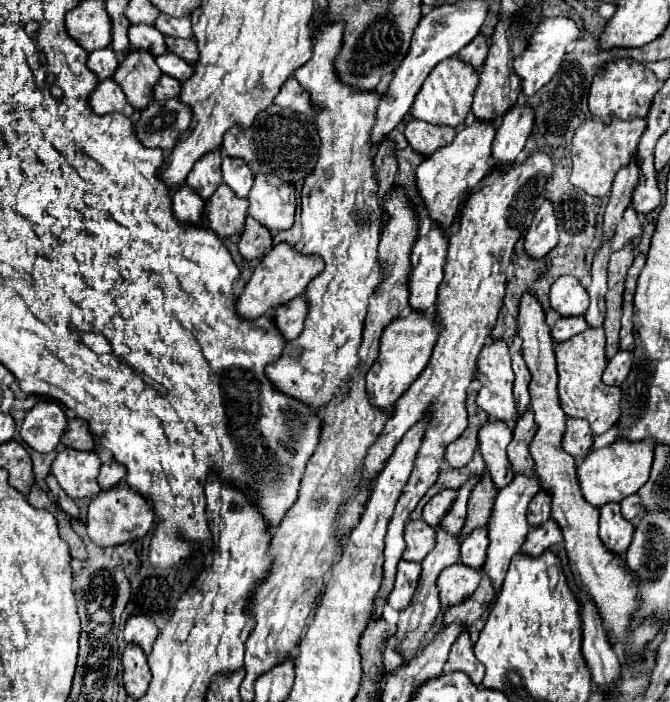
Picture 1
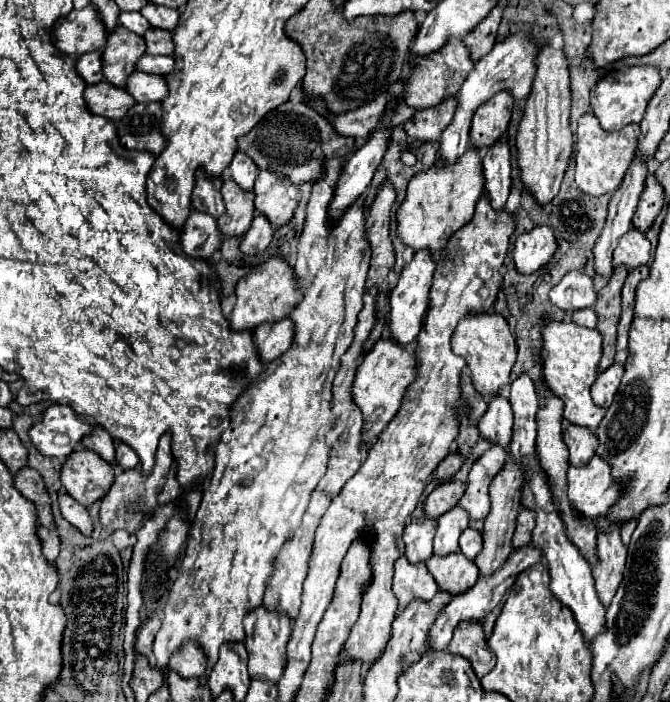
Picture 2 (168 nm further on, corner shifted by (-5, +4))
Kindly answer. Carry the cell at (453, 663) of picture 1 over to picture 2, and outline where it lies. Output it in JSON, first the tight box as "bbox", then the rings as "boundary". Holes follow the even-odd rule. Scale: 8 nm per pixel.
{"bbox":[448,623,494,679],"boundary":[[[460,623],[454,631],[452,641],[448,643],[448,651],[466,657],[472,663],[472,669],[478,675],[478,679],[482,679],[494,667],[494,657],[490,657],[488,663],[480,661],[478,657],[478,647],[484,645],[486,645],[486,637],[482,623]]]}

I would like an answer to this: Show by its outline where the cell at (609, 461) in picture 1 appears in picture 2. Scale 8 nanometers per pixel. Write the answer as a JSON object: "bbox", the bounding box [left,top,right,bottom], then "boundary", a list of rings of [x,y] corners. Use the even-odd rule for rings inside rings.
{"bbox":[568,457,622,519],"boundary":[[[592,457],[584,467],[568,467],[568,499],[582,519],[604,515],[622,495],[612,481],[610,465],[604,459]]]}

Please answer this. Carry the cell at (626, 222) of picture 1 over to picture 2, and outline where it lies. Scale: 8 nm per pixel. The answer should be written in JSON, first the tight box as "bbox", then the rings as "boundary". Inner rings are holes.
{"bbox":[612,227,650,271],"boundary":[[[630,227],[626,235],[622,235],[618,247],[614,249],[612,267],[626,267],[628,271],[634,271],[642,265],[648,265],[650,261],[650,241],[640,233],[638,229]]]}

